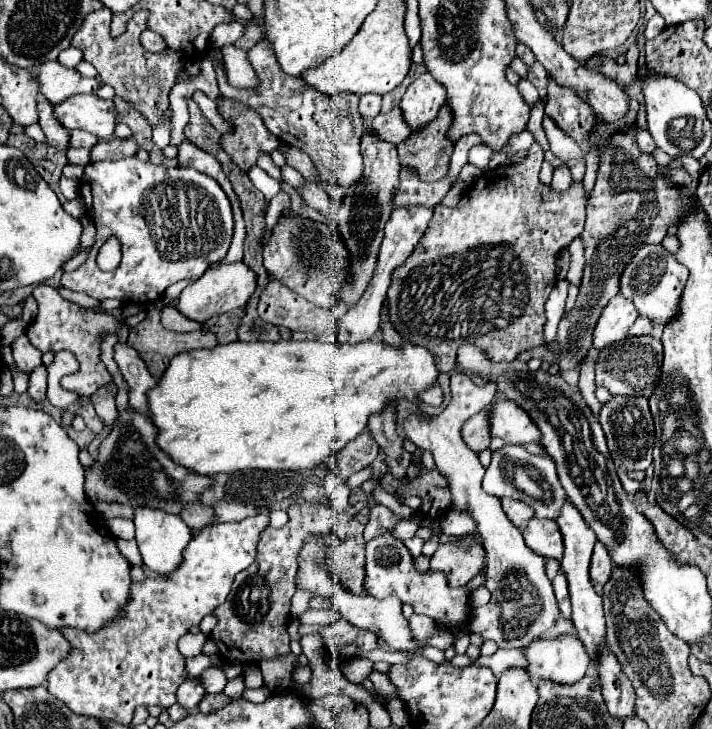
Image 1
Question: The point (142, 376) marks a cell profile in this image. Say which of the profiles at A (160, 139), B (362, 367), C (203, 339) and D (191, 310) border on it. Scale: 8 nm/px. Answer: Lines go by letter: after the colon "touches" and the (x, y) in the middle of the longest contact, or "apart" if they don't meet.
A: apart
B: touches (146, 398)
C: touches (142, 359)
D: apart

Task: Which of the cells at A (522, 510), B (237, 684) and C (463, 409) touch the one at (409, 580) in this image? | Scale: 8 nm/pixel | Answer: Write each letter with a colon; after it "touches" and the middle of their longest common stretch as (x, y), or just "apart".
A: apart
B: apart
C: touches (470, 616)

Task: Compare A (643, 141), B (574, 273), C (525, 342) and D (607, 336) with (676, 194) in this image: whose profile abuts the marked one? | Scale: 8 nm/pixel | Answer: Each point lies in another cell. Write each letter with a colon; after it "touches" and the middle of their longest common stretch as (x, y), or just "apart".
A: touches (638, 146)
B: touches (584, 261)
C: touches (585, 218)
D: touches (599, 317)

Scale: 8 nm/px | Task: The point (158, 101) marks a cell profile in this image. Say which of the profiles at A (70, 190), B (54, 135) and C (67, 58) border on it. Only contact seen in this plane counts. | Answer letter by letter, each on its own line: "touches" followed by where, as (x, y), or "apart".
A: apart
B: apart
C: touches (79, 50)

